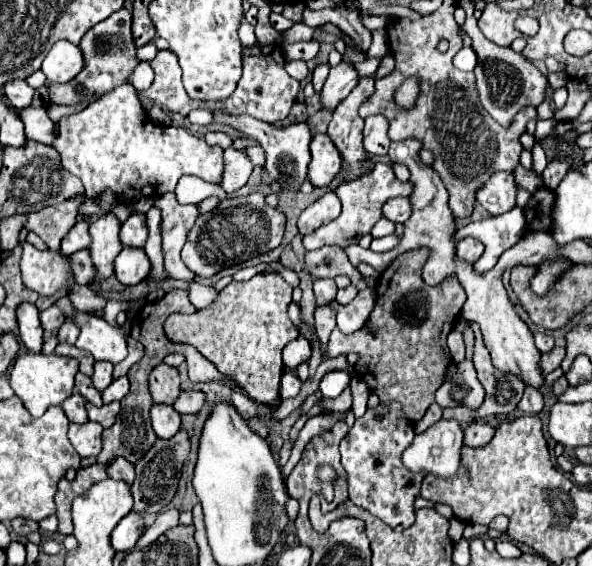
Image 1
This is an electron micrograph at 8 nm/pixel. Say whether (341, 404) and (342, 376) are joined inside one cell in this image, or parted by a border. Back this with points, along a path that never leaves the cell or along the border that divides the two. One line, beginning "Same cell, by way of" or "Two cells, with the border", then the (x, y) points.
Two cells, with the border (322, 398), (335, 399), (344, 392), (345, 388), (348, 387)

